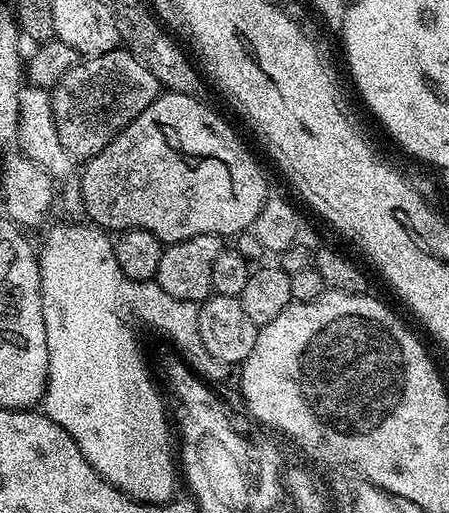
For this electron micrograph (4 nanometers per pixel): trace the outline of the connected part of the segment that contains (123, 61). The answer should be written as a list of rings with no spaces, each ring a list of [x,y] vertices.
[[[118,47],[101,57],[90,57],[81,60],[51,90],[52,110],[54,111],[54,127],[58,127],[58,140],[62,143],[62,151],[70,155],[77,163],[87,163],[91,157],[98,155],[106,144],[106,138],[111,139],[121,129],[131,123],[154,99],[159,97],[162,88],[158,79],[154,77],[142,64],[138,63],[124,47]]]

